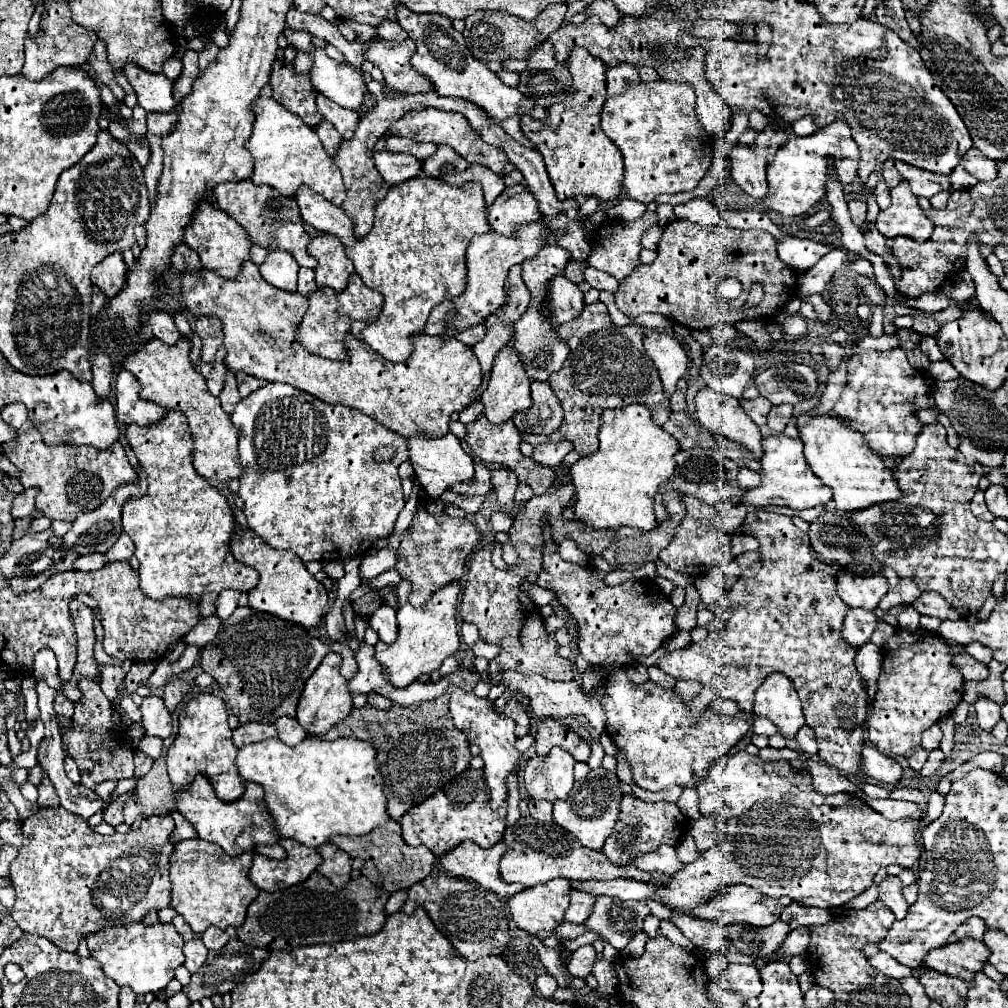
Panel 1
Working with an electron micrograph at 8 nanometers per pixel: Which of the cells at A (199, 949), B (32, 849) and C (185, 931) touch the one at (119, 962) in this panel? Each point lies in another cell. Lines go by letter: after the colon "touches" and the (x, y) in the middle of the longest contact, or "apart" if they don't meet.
A: touches (183, 953)
B: touches (113, 925)
C: touches (178, 932)

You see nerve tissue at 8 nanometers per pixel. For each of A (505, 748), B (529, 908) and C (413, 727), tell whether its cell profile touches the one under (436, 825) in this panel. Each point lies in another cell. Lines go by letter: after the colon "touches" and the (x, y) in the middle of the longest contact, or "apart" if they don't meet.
A: touches (489, 793)
B: apart
C: touches (431, 794)

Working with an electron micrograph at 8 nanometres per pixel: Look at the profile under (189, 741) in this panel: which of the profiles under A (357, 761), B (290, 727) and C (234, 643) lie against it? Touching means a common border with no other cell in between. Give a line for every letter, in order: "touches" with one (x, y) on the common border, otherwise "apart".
A: touches (237, 768)
B: apart
C: touches (225, 703)

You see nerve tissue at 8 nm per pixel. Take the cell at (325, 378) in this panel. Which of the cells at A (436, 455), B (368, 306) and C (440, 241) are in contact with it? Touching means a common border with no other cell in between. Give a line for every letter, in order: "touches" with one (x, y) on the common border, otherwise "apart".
A: touches (428, 435)
B: touches (312, 351)
C: touches (380, 354)

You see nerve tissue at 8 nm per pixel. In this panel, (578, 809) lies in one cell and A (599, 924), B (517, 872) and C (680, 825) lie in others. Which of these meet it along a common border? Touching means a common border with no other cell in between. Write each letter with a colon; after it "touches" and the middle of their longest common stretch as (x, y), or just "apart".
A: apart
B: touches (575, 837)
C: touches (615, 822)

